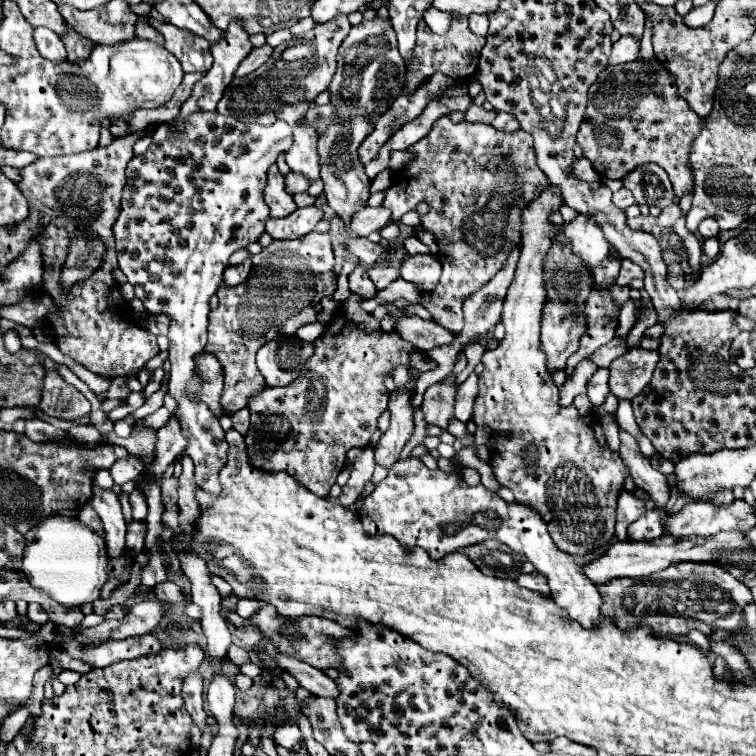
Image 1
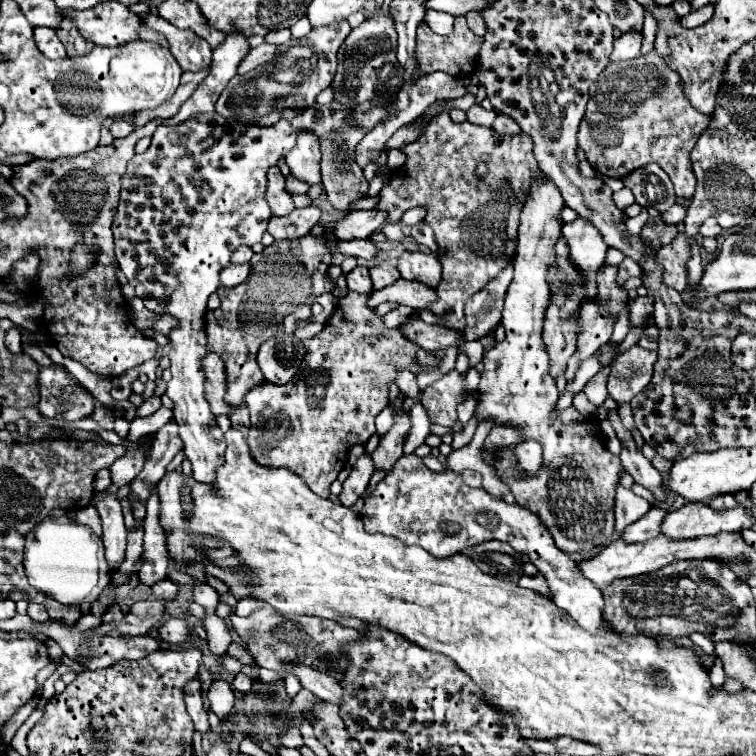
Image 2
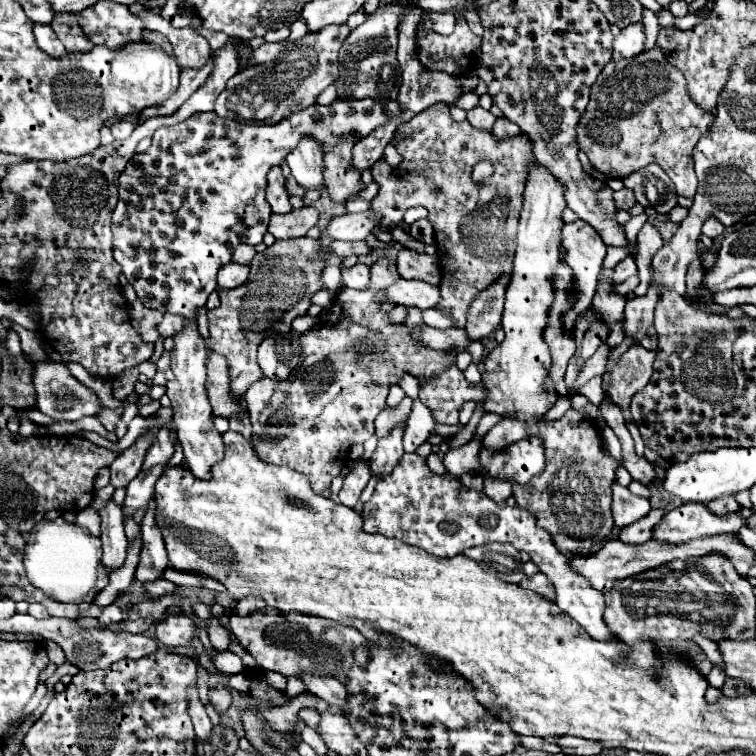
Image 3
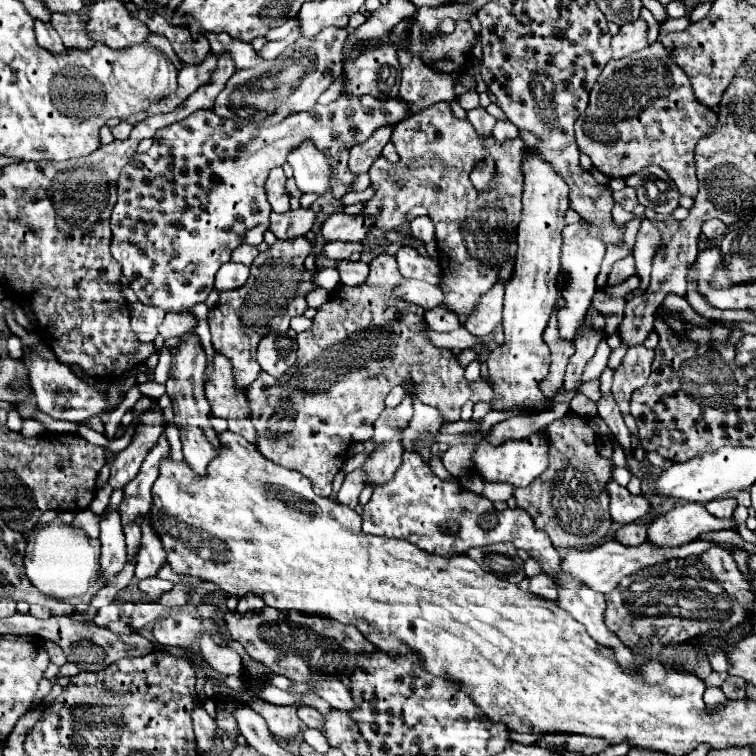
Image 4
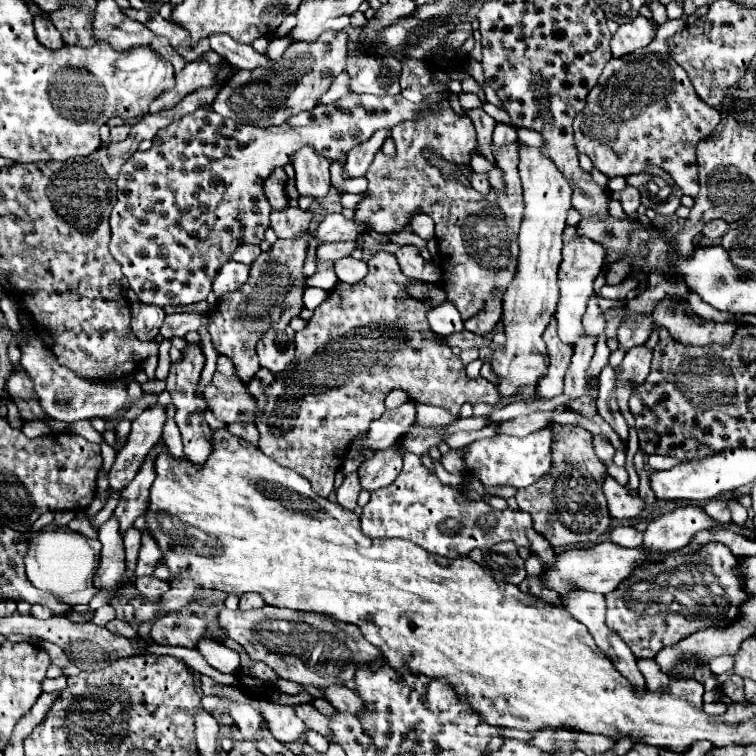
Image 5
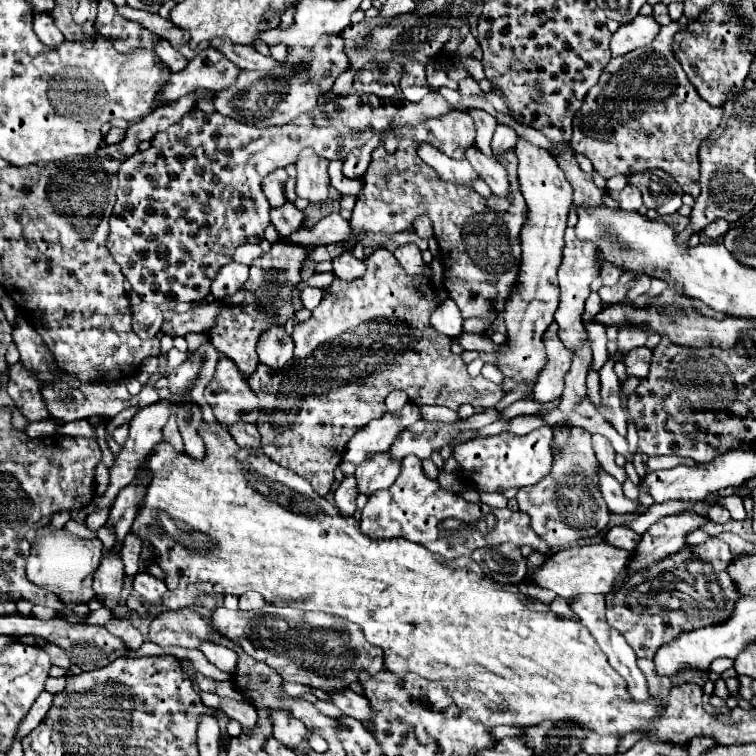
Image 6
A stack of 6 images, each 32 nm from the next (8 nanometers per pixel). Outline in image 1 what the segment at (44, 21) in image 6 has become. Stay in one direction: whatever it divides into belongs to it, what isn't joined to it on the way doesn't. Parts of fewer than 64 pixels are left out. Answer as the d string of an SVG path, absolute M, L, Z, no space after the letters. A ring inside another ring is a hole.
M36 28L34 30L34 42L38 52L48 58L48 60L64 60L66 58L66 50L62 40L58 38L58 34L54 34L48 28Z

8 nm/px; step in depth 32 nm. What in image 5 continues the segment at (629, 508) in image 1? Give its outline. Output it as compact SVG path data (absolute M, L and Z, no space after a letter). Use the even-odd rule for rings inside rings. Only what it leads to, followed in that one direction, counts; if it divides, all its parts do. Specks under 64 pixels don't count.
M604 476L602 492L606 496L610 514L616 518L640 518L646 510L646 504L640 498L628 496L624 486L620 486L612 476Z

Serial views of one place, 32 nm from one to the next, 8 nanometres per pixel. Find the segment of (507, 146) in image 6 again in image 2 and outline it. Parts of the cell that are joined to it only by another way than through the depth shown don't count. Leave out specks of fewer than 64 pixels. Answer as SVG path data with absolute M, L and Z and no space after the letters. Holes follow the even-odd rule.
M498 114L496 120L494 120L494 124L492 124L492 128L500 136L504 136L504 134L518 134L520 132L520 128L516 126L516 122L512 122L512 118L508 118L506 114Z

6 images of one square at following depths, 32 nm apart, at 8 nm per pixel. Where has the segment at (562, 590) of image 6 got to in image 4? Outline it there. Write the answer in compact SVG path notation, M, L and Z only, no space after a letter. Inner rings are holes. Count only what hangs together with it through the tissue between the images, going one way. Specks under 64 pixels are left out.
M608 540L604 544L600 544L598 548L592 548L592 550L568 550L560 562L560 572L566 574L566 576L574 576L578 578L586 588L590 590L596 590L596 592L602 592L602 594L608 594L612 592L622 578L634 574L636 570L642 570L646 566L654 566L654 564L662 564L670 558L692 558L696 554L702 554L706 548L710 548L714 542L704 542L704 540L694 540L694 542L688 542L688 546L680 546L676 550L656 550L656 546L648 546L648 544L642 544L642 546L634 546L634 548L628 548L628 546L620 546L618 542L614 540Z

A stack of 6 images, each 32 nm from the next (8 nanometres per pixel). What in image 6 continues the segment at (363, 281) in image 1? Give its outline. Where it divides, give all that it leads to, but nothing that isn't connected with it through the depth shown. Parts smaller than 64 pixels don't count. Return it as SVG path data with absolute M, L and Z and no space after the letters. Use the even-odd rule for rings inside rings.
M356 238L346 240L344 252L332 260L334 272L346 280L352 280L352 278L358 278L360 274L364 274L364 262L354 256L354 244L356 244Z

